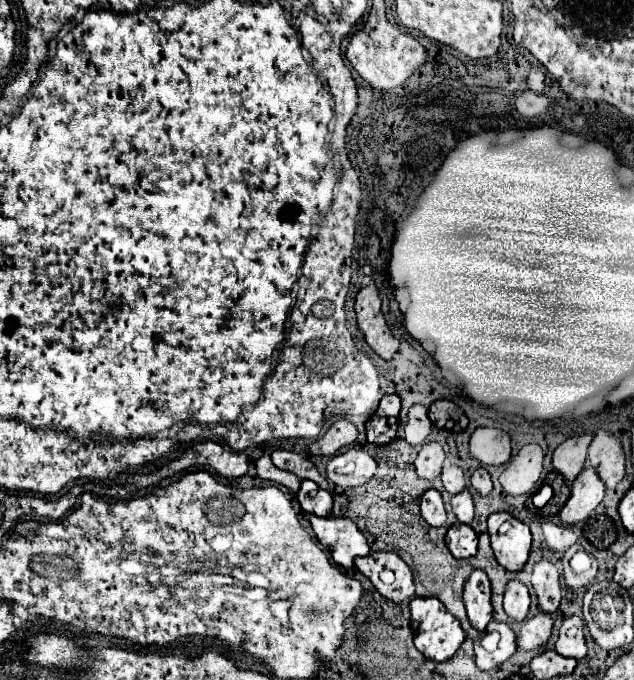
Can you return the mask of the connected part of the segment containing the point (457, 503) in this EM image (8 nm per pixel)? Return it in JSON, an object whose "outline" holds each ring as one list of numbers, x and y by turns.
{"outline":[[464,489,452,497,452,509,454,509,460,523,472,523,474,503,472,503,472,495,468,489]]}

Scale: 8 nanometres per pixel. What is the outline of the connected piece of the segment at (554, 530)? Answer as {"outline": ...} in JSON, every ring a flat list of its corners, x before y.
{"outline":[[546,521,542,527,544,527,546,543,554,551,566,551,570,545,574,545,578,541,576,533,570,527,564,527,564,525,558,525,552,521]]}

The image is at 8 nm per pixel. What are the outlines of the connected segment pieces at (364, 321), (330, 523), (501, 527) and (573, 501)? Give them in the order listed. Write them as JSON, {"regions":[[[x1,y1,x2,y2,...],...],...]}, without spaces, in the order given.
{"regions":[[[374,283,358,291,354,311,358,315,358,327,364,333,370,349,386,361,392,359,392,355,398,351,398,339,394,339,394,335,390,333,380,311,380,297]],[[310,515,310,525,318,541,330,551,334,563,344,569,354,567,354,557,370,553,366,537,350,519]],[[492,513,488,517,488,535,492,549,502,567,516,573,524,567,530,555,530,529,510,513]],[[586,467,570,485,570,499,560,511,560,519,564,523,578,523,588,519,594,509,602,503,606,495,606,485,594,471,594,467]]]}

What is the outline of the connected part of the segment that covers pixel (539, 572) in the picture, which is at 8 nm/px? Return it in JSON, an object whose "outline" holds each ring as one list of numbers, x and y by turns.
{"outline":[[542,559,534,565,532,587,538,595,538,603,542,611,554,613,560,605,560,593,562,593,560,581,558,581,558,569,554,567,554,563,550,563,548,559]]}

